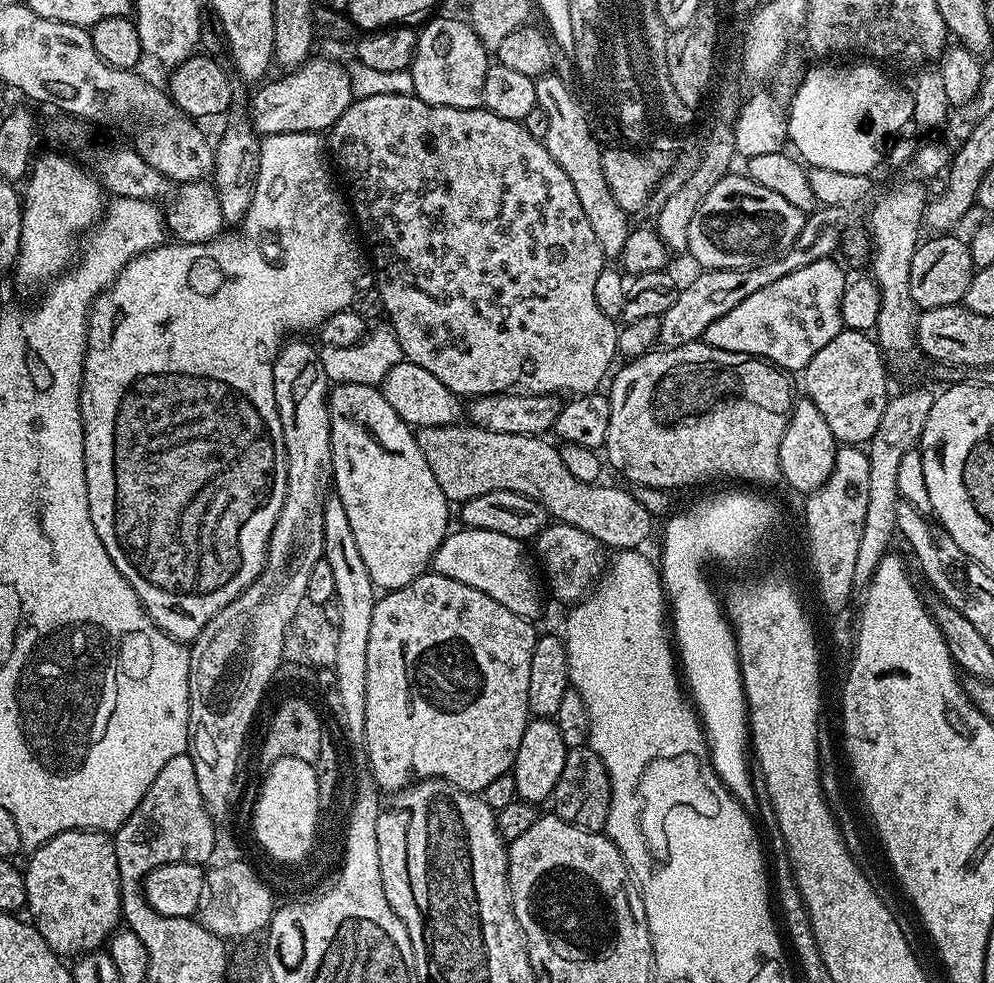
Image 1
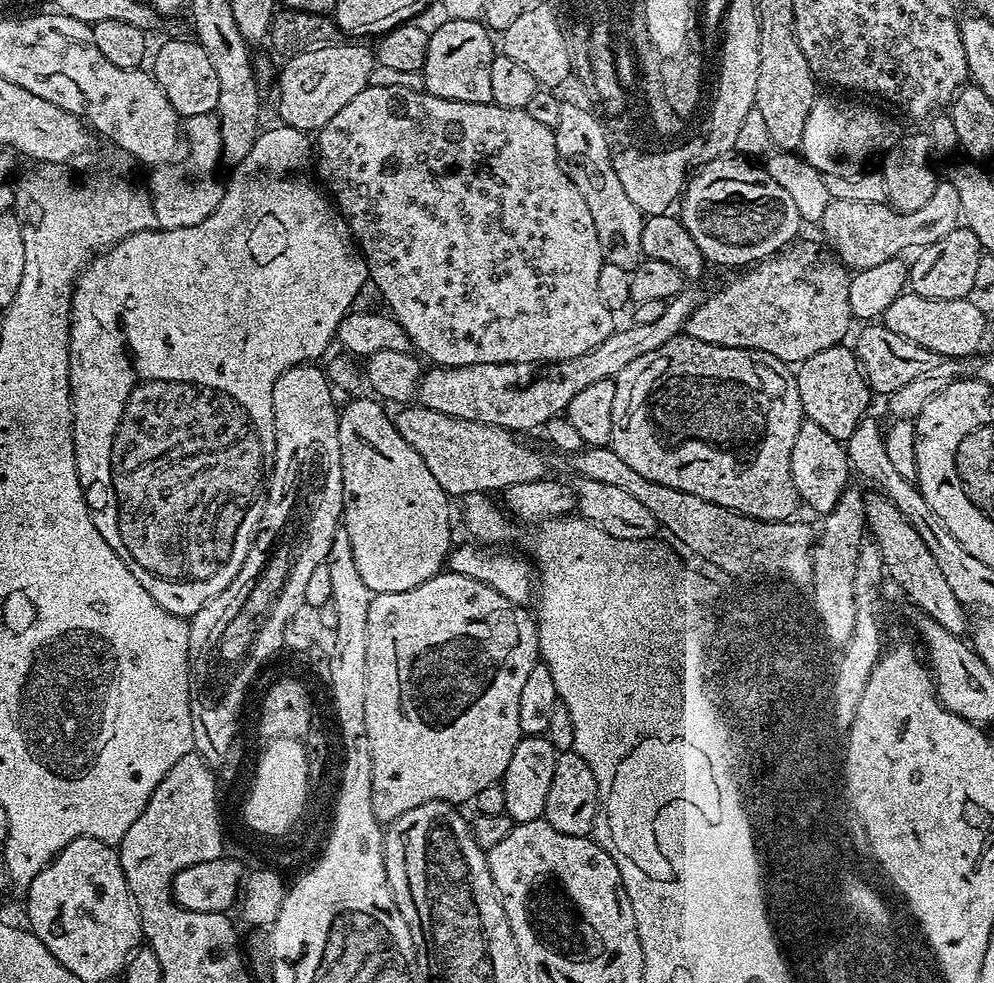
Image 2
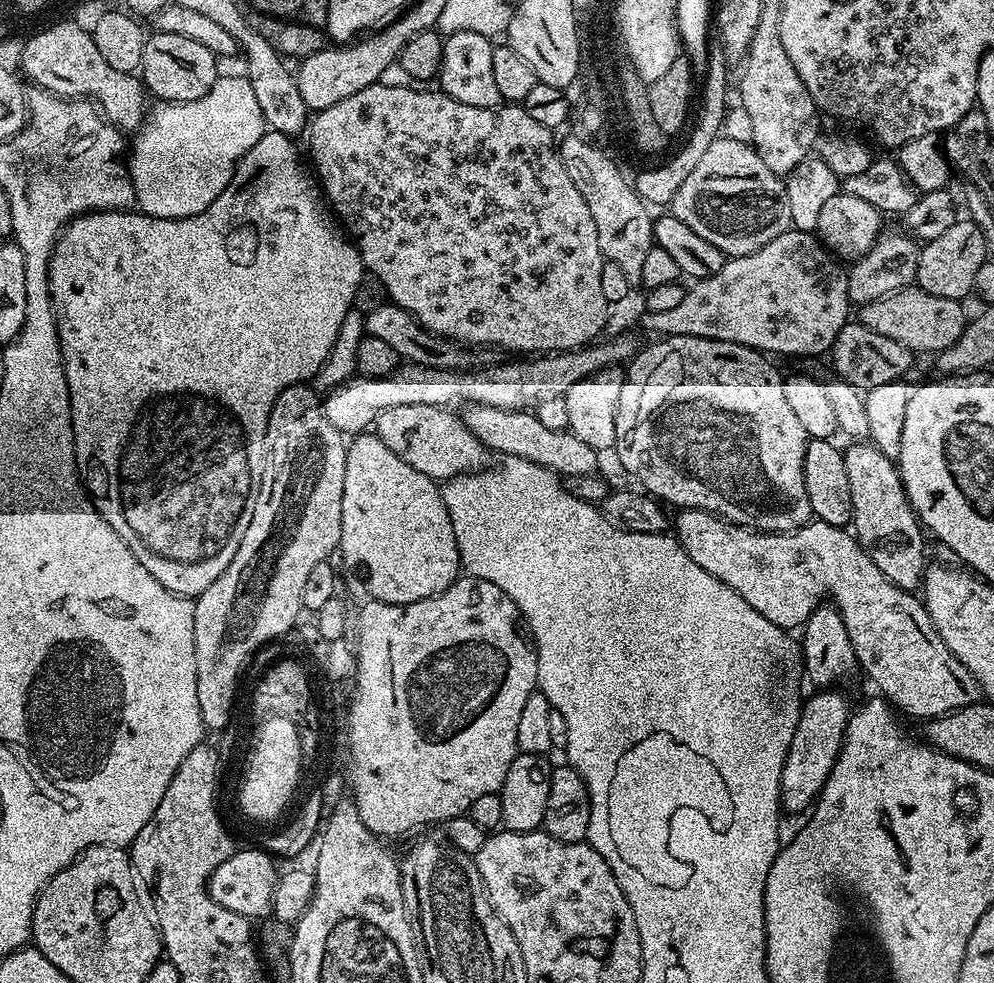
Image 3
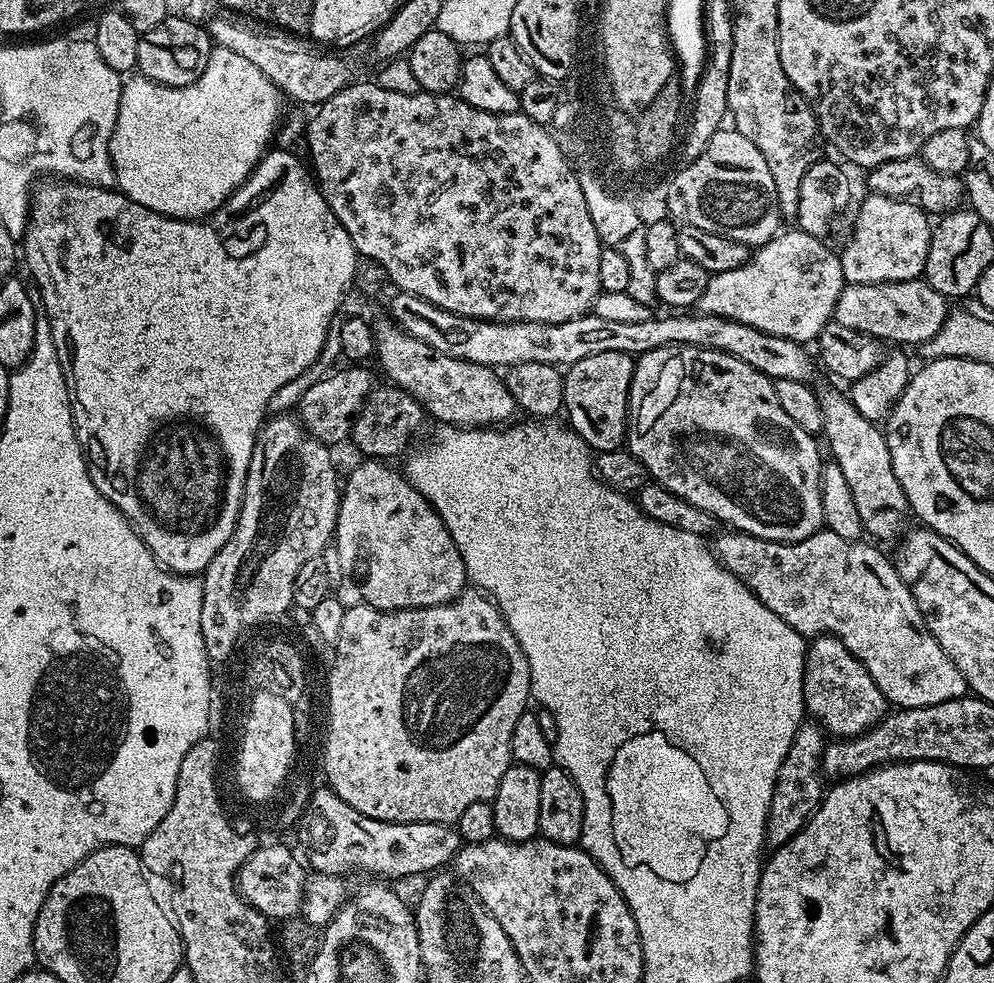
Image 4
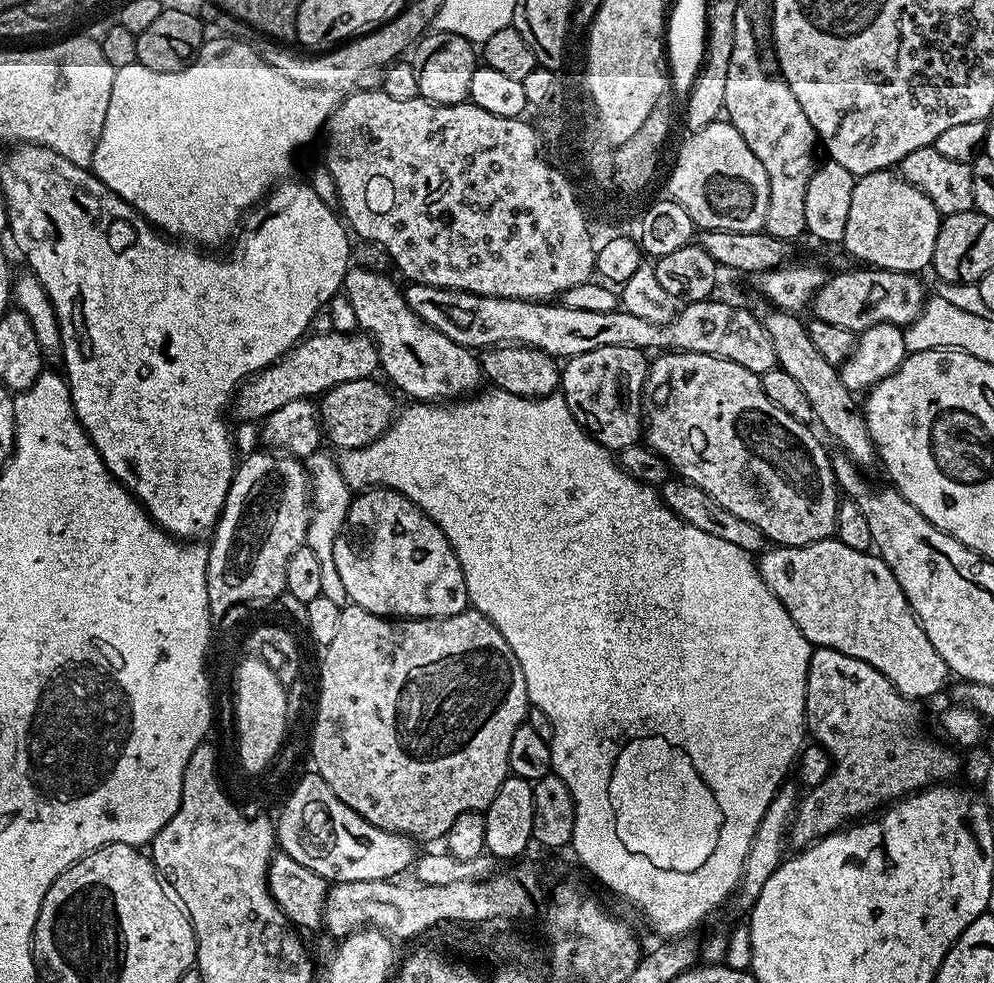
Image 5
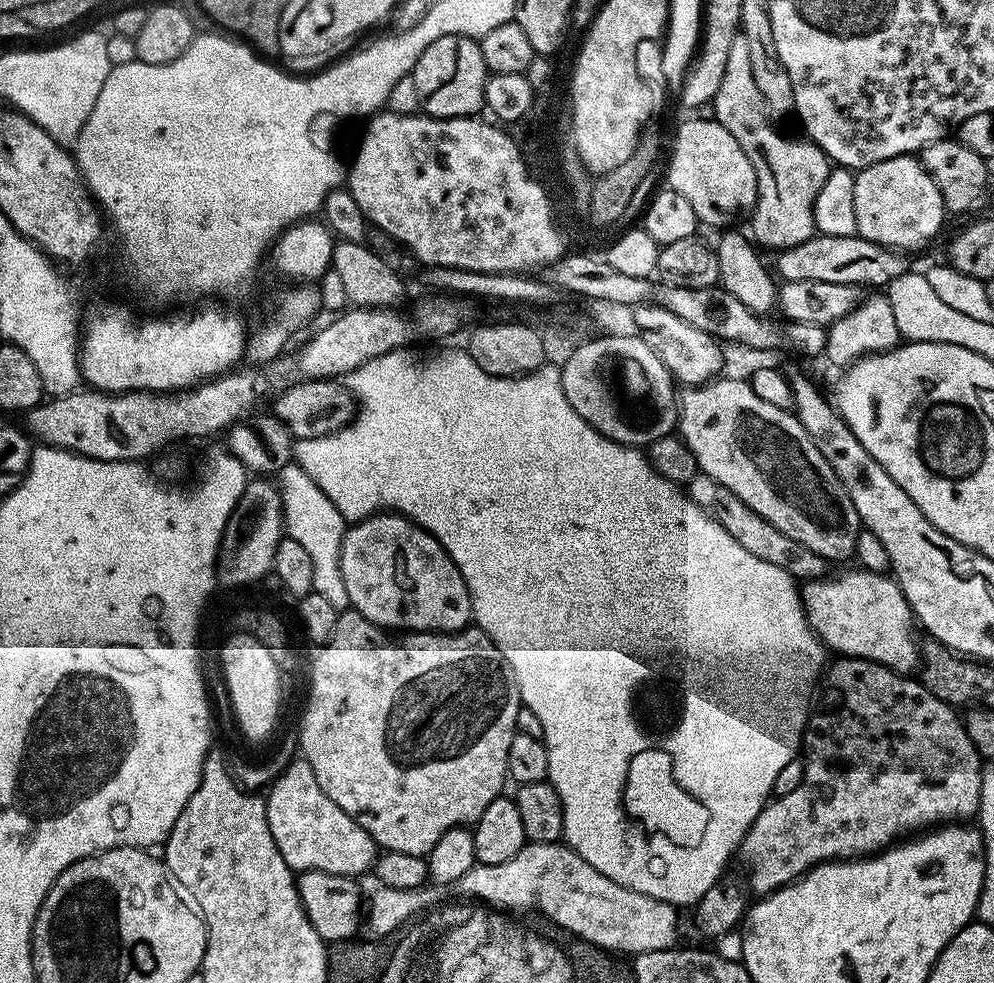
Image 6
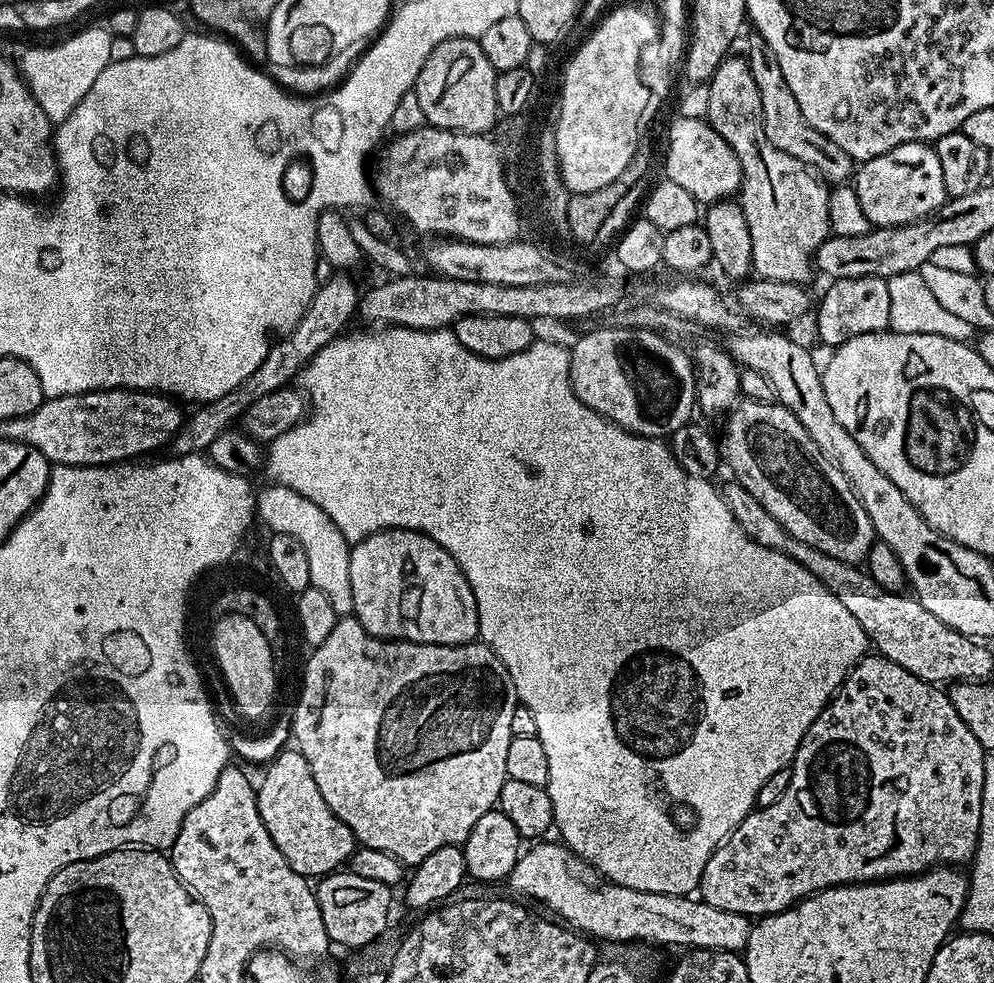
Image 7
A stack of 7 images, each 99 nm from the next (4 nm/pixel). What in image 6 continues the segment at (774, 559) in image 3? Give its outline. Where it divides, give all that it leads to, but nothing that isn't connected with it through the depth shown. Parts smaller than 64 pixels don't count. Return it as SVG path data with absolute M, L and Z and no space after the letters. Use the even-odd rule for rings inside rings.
M859 566L853 569L837 576L825 574L800 588L808 625L825 649L833 648L841 657L856 656L901 674L915 673L922 664L922 644L916 641L918 621L899 584L883 572L868 572Z

